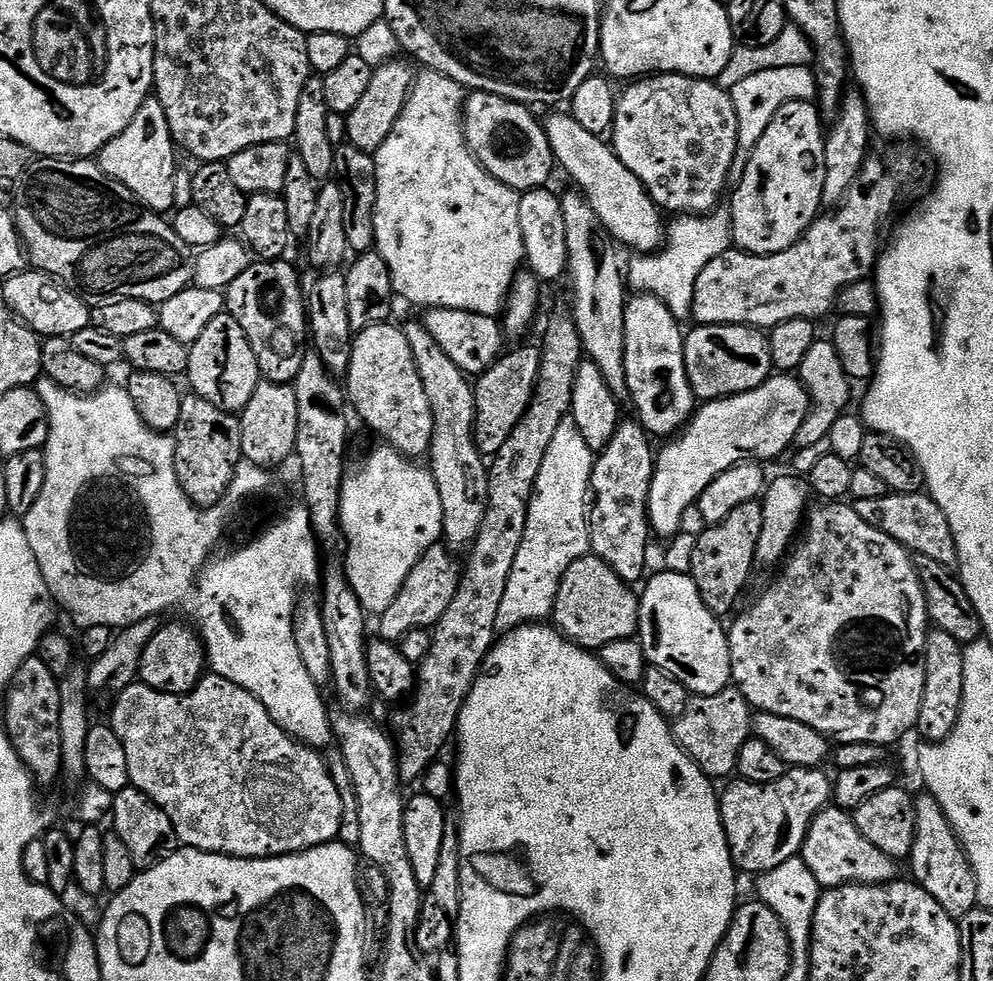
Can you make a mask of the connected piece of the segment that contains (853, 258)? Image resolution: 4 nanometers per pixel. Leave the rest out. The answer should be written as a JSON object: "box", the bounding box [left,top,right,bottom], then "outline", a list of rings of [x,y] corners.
{"box":[692,146,930,330],"outline":[[[912,146],[892,147],[896,148],[890,149],[885,156],[869,155],[854,186],[845,194],[844,201],[835,210],[829,211],[832,212],[829,216],[817,216],[816,221],[805,230],[803,238],[794,246],[769,256],[752,256],[748,252],[729,250],[714,258],[714,262],[710,262],[702,274],[698,274],[698,282],[694,286],[692,320],[697,325],[744,324],[747,328],[771,330],[794,318],[816,322],[819,321],[819,316],[826,315],[828,311],[831,313],[843,288],[873,275],[885,243],[884,231],[892,220],[896,204],[908,204],[911,200],[923,201],[929,191],[930,176],[928,180],[925,157],[920,157],[914,149],[908,148]]]}

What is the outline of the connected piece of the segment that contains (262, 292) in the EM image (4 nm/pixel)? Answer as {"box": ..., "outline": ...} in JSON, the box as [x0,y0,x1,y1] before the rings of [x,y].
{"box":[226,258,310,384],"outline":[[[281,258],[279,260],[260,260],[259,262],[249,263],[248,268],[242,274],[238,274],[238,278],[234,278],[234,282],[230,282],[230,286],[226,289],[226,312],[234,318],[234,322],[238,322],[238,326],[242,326],[248,333],[248,341],[250,342],[250,350],[254,350],[254,358],[258,358],[258,366],[260,367],[260,375],[263,377],[267,383],[270,384],[292,384],[298,378],[298,370],[302,370],[302,362],[304,361],[304,356],[310,350],[310,333],[308,330],[308,309],[306,307],[306,296],[302,291],[302,284],[300,288],[300,278],[296,274],[296,268],[292,264],[287,264],[287,259]]]}

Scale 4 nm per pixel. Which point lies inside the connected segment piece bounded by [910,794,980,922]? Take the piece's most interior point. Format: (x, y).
(940, 866)

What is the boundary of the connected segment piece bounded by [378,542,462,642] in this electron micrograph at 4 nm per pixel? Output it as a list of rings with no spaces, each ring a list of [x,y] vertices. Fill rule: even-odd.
[[[437,542],[427,548],[422,558],[418,558],[406,582],[402,582],[402,590],[394,594],[394,602],[390,602],[390,606],[386,606],[386,610],[379,613],[379,639],[398,642],[406,634],[410,634],[410,630],[419,628],[431,630],[436,627],[442,614],[446,614],[446,610],[450,607],[450,602],[454,602],[454,594],[460,585],[462,564],[451,555],[455,556],[443,543]]]

